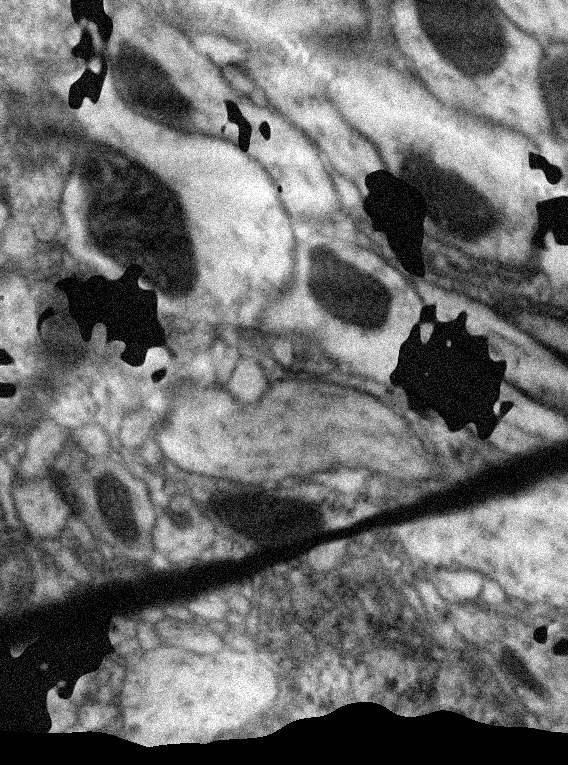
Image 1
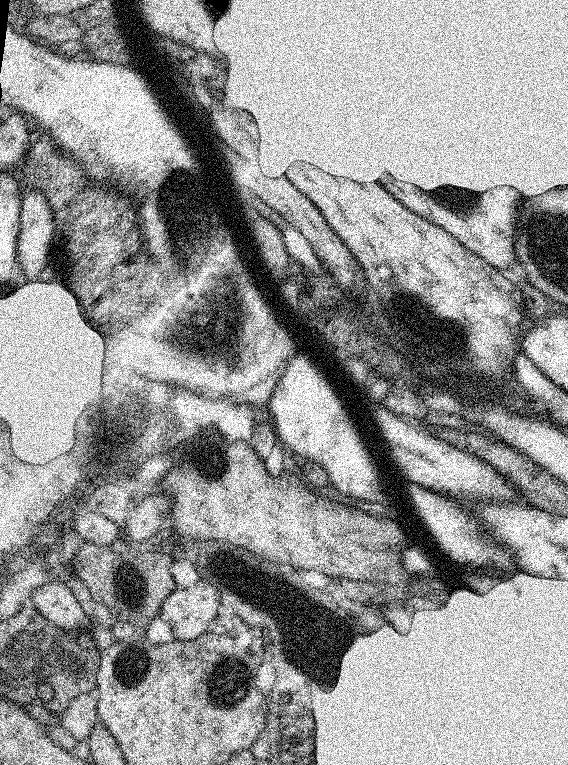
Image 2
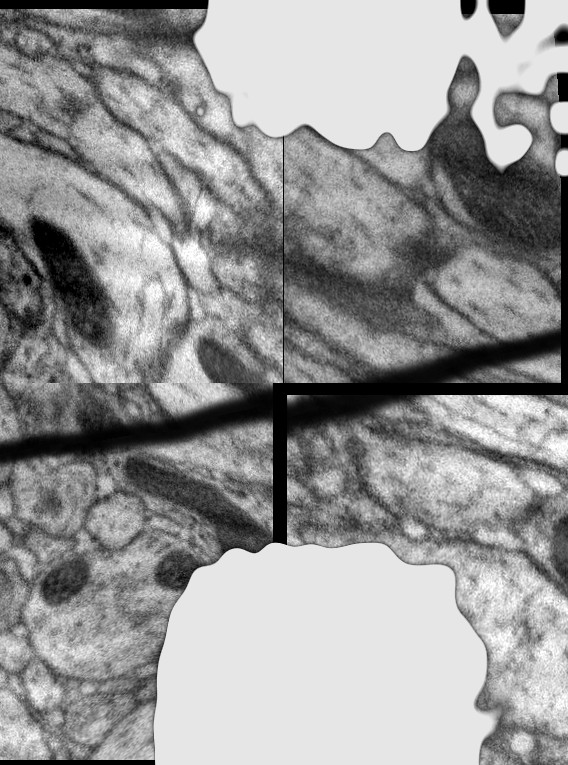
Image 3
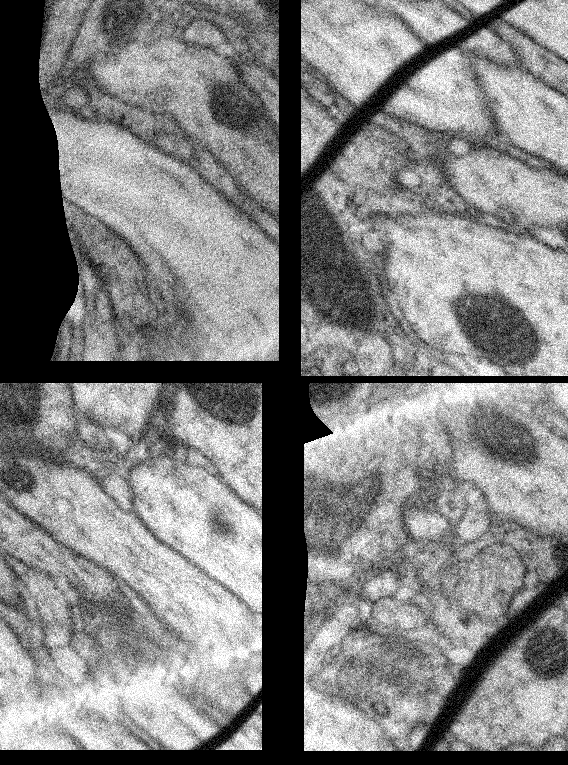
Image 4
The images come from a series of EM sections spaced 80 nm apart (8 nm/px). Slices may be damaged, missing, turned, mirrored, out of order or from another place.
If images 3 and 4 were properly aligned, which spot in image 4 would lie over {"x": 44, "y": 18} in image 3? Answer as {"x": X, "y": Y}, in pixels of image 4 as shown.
{"x": 216, "y": 17}

